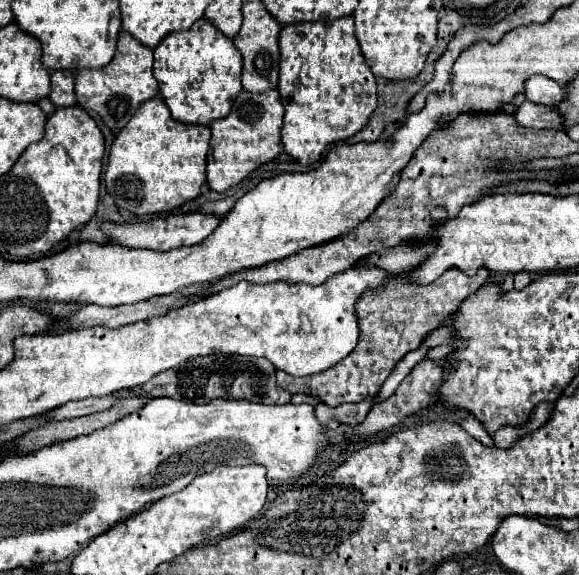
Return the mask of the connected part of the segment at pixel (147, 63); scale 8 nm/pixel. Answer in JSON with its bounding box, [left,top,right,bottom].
[75,32,159,132]

